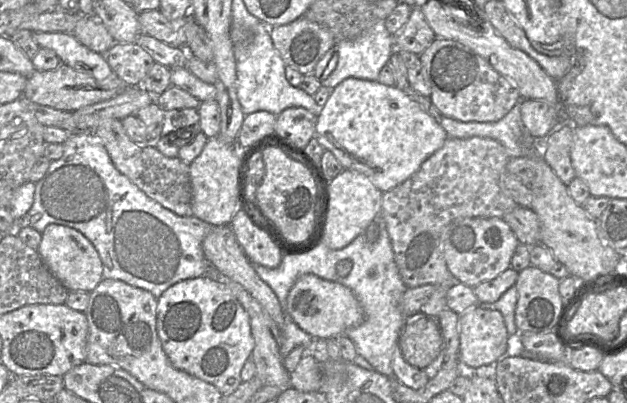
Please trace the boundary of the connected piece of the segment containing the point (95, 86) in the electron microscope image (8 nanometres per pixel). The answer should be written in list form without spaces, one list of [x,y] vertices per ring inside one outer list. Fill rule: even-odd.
[[[61,63],[54,70],[34,71],[27,79],[24,97],[35,104],[73,112],[82,107],[109,100],[126,87],[114,72],[103,80],[97,80],[86,73],[76,71]]]

